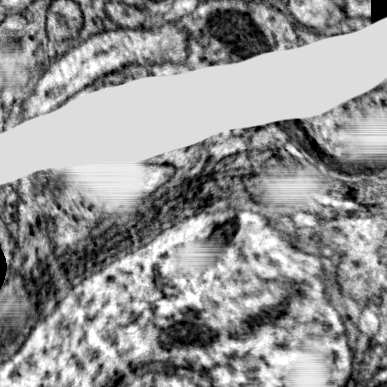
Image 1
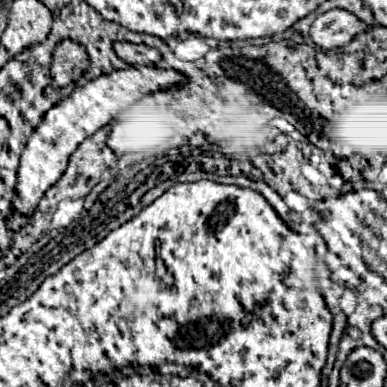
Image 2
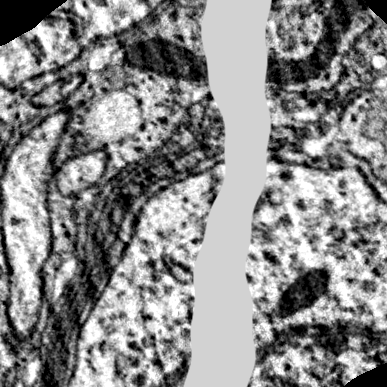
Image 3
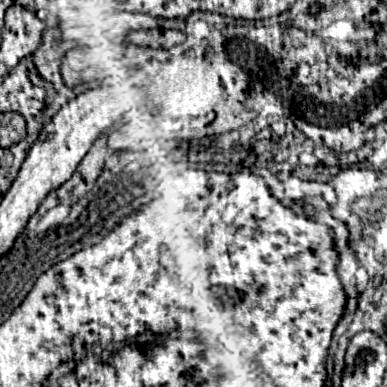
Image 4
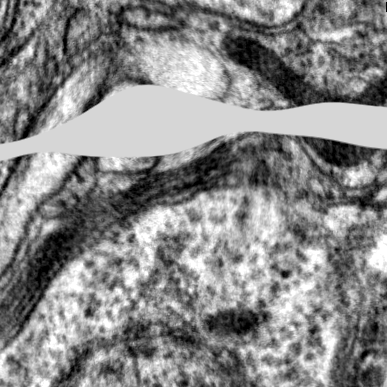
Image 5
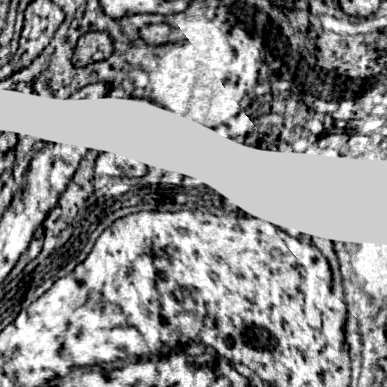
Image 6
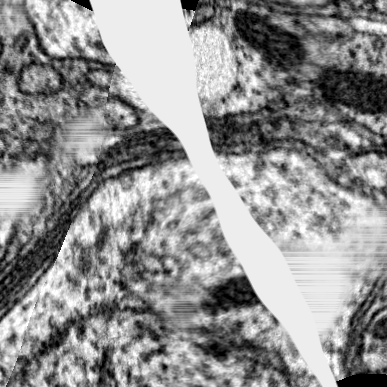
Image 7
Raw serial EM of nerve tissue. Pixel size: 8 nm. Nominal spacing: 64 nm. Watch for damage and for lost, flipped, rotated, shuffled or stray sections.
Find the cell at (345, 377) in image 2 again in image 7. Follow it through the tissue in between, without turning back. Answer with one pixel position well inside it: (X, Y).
(386, 336)

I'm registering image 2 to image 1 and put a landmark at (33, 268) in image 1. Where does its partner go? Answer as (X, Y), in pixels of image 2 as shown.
(32, 247)

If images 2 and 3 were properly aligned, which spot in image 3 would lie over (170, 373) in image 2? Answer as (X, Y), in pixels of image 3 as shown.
(287, 350)

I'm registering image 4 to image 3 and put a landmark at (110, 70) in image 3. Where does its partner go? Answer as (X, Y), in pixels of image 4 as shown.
(205, 46)

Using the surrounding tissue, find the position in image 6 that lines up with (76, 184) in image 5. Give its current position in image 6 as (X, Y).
(76, 193)

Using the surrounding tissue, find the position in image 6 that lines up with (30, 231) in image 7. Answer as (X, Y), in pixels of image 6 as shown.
(41, 245)

